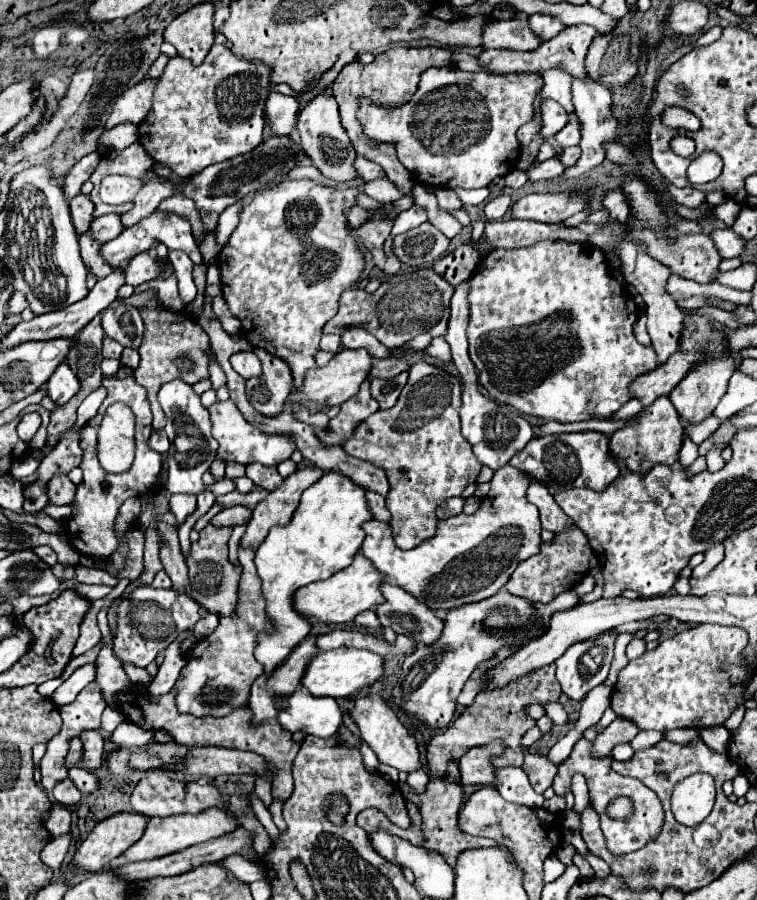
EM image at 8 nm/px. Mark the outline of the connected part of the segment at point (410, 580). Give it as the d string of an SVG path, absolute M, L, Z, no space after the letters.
M503 465L491 479L491 491L481 501L473 515L459 513L451 519L439 521L439 531L413 549L399 551L395 547L391 527L387 523L369 519L363 523L365 541L361 553L395 585L409 591L413 597L431 609L451 611L463 603L477 603L493 597L505 587L519 563L539 553L541 523L539 511L527 501L527 487L531 477L511 465Z

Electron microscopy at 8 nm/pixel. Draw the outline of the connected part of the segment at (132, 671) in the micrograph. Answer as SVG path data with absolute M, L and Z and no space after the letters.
M123 663L123 669L125 669L125 673L127 673L127 677L131 679L133 685L141 685L141 687L145 687L145 685L151 681L151 677L147 675L145 669L131 667L131 663Z

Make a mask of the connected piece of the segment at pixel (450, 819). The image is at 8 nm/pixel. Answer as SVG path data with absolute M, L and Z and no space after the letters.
M447 779L445 781L433 781L423 795L413 795L413 799L411 799L419 807L419 813L421 813L421 819L423 819L423 825L421 825L421 833L423 833L423 839L425 839L423 847L429 849L429 851L441 853L443 859L451 867L455 867L457 855L463 853L463 851L467 851L467 849L475 849L475 847L499 847L491 839L471 837L471 835L463 833L457 827L457 813L459 813L459 807L461 807L461 799L463 799L461 785L459 783L449 783Z

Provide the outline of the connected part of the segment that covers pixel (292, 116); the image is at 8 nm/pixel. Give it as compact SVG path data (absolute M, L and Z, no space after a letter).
M273 91L267 101L271 133L277 137L291 137L291 133L297 125L297 115L301 109L303 109L303 105L295 97Z

